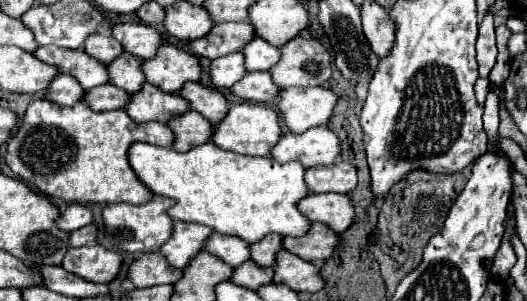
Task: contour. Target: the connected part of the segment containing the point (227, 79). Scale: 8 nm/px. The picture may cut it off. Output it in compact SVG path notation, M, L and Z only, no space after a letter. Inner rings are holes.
M233 52L229 56L215 58L209 66L209 76L211 76L211 86L213 88L229 88L237 80L245 76L245 66L243 66L243 54Z

